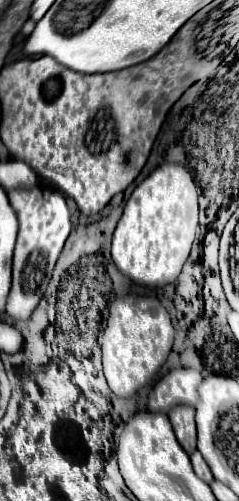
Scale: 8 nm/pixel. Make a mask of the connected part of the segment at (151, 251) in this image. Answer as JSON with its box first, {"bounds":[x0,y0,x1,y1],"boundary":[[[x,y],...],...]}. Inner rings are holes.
{"bounds":[112,163,198,287],"boundary":[[[180,163],[154,169],[130,195],[112,239],[116,267],[134,283],[160,287],[176,281],[190,255],[198,229],[198,191],[190,171]]]}

